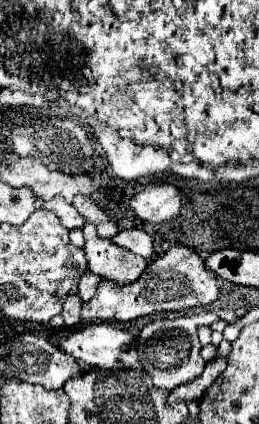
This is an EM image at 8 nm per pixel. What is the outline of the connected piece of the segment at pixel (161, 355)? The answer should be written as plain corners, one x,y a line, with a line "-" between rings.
212,312
194,314
192,317
178,317
178,319
160,319
148,323
140,337
138,337
138,357
142,369
152,377
156,389
176,389
178,385
190,383
198,379
206,367
200,350
202,345
198,339
198,327
212,325
217,316

